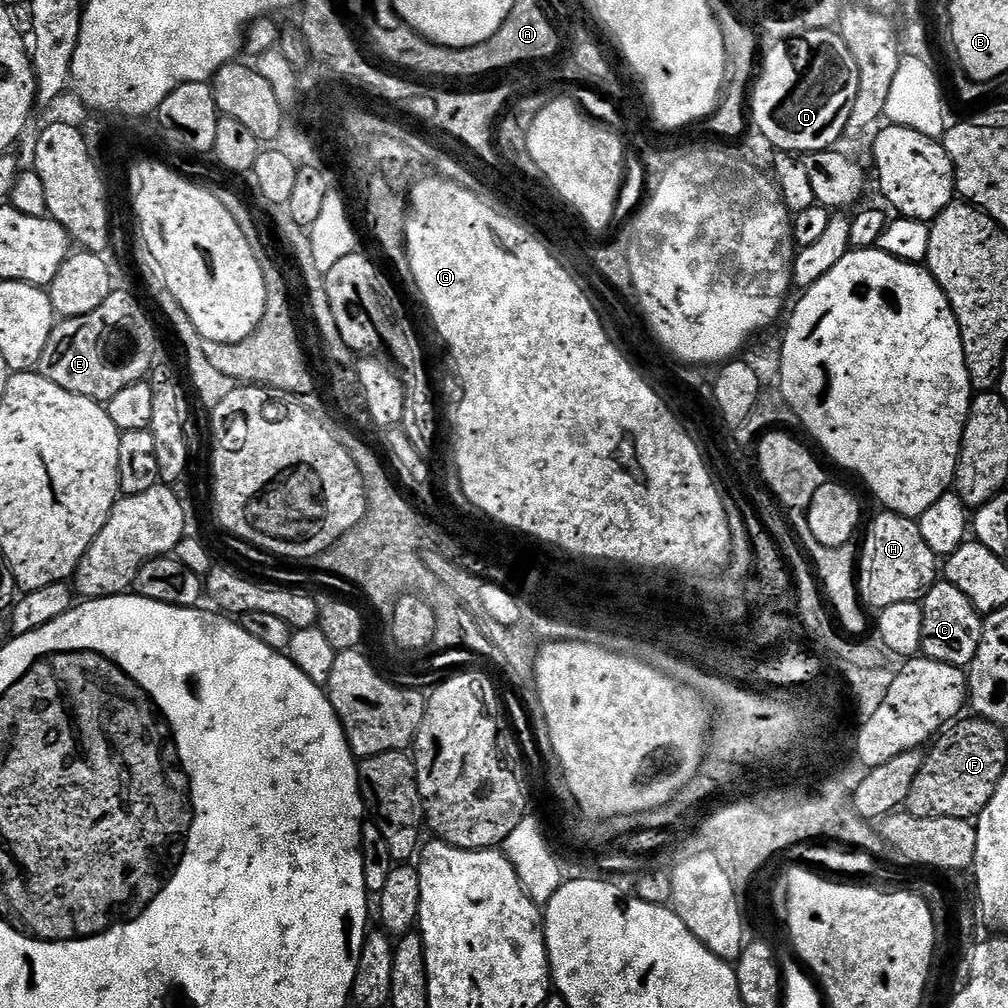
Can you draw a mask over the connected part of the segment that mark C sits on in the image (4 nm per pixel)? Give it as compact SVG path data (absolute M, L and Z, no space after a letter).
M941 579L932 585L922 601L922 638L920 652L932 660L967 669L978 654L982 642L984 620L982 613L949 580Z

